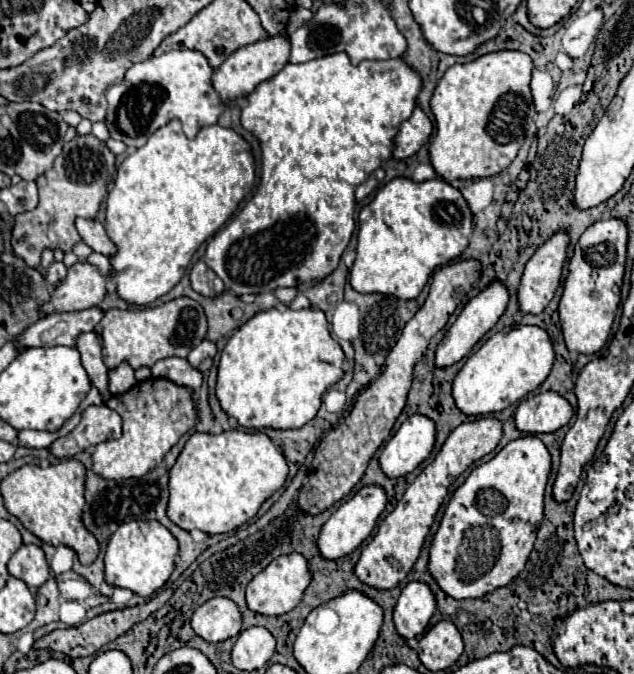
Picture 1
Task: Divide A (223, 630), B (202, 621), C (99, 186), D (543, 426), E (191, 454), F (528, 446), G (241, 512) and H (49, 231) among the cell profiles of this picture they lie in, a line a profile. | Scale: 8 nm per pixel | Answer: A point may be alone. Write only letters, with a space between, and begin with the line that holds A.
A B
C H
D
E G
F

